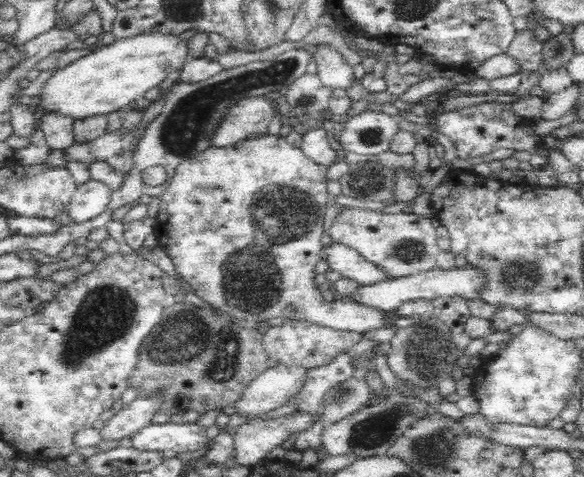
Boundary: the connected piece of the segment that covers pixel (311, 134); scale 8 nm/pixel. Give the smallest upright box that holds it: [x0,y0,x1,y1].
[300,126,341,167]

